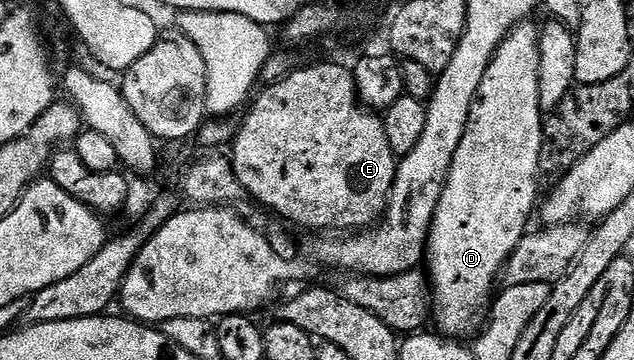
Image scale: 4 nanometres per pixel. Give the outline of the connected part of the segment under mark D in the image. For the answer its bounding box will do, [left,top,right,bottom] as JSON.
[424,23,544,338]

